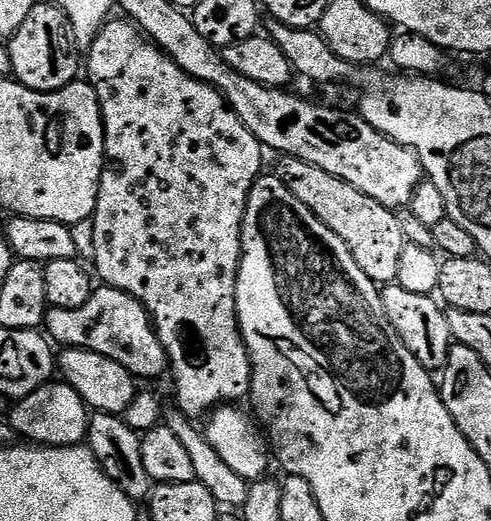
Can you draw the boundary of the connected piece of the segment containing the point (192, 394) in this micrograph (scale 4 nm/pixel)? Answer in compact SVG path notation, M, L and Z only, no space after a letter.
M125 18L107 19L102 25L100 34L92 42L92 46L88 49L84 56L84 68L90 71L88 75L88 83L96 90L98 101L100 102L100 110L102 111L102 125L104 126L104 134L106 135L106 167L102 170L100 178L100 190L98 191L98 201L96 202L96 210L93 214L94 221L94 251L92 253L92 261L94 260L93 271L98 271L97 279L101 281L107 288L118 288L121 292L132 294L146 308L146 313L150 315L150 321L154 323L154 332L160 338L160 342L166 351L168 361L169 375L174 375L174 392L178 395L177 411L191 418L205 417L211 410L229 405L231 402L242 402L238 400L246 400L250 394L250 355L246 352L246 344L242 340L242 331L238 329L238 311L236 310L236 282L238 281L238 263L242 260L242 219L246 213L246 203L250 197L250 191L258 177L263 175L262 155L264 149L262 144L252 134L252 130L248 130L248 126L244 126L244 122L240 122L240 118L226 104L226 100L212 86L208 86L204 82L200 82L196 78L192 78L184 70L180 70L180 66L176 66L176 62L172 62L172 58L168 58L163 52L158 49L153 42L139 32L138 27Z

